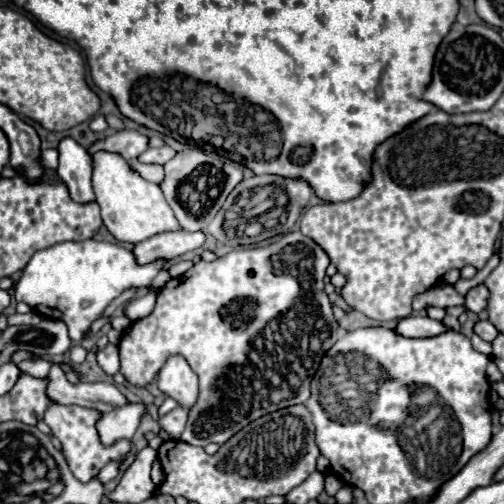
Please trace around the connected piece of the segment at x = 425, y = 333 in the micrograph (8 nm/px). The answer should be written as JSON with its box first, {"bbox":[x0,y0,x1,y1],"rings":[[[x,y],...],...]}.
{"bbox":[394,315,446,337],"rings":[[[410,315],[410,317],[400,319],[394,331],[402,337],[434,337],[434,335],[444,333],[446,327],[442,325],[442,321],[432,321],[428,317]]]}

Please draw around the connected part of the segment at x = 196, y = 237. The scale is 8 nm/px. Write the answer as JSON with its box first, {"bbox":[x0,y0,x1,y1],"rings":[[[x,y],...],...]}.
{"bbox":[132,231,204,265],"rings":[[[176,231],[176,233],[158,233],[138,245],[134,245],[132,253],[136,257],[138,265],[148,265],[158,259],[164,259],[166,263],[172,263],[180,255],[194,251],[202,247],[204,233],[188,233],[188,231]]]}

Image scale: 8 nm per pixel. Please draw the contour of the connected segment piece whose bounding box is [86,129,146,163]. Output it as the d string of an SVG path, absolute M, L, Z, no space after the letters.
M116 131L104 139L98 139L96 143L92 143L86 149L90 155L98 153L98 151L112 151L112 153L120 153L128 163L132 159L136 159L140 153L146 151L146 137L140 135L138 131Z

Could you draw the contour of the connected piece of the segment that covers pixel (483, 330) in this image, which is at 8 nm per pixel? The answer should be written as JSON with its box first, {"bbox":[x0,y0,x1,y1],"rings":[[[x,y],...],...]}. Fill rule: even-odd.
{"bbox":[474,321,498,341],"rings":[[[478,321],[474,325],[474,333],[480,335],[484,341],[494,341],[494,337],[496,337],[498,331],[496,331],[496,327],[490,321]]]}

